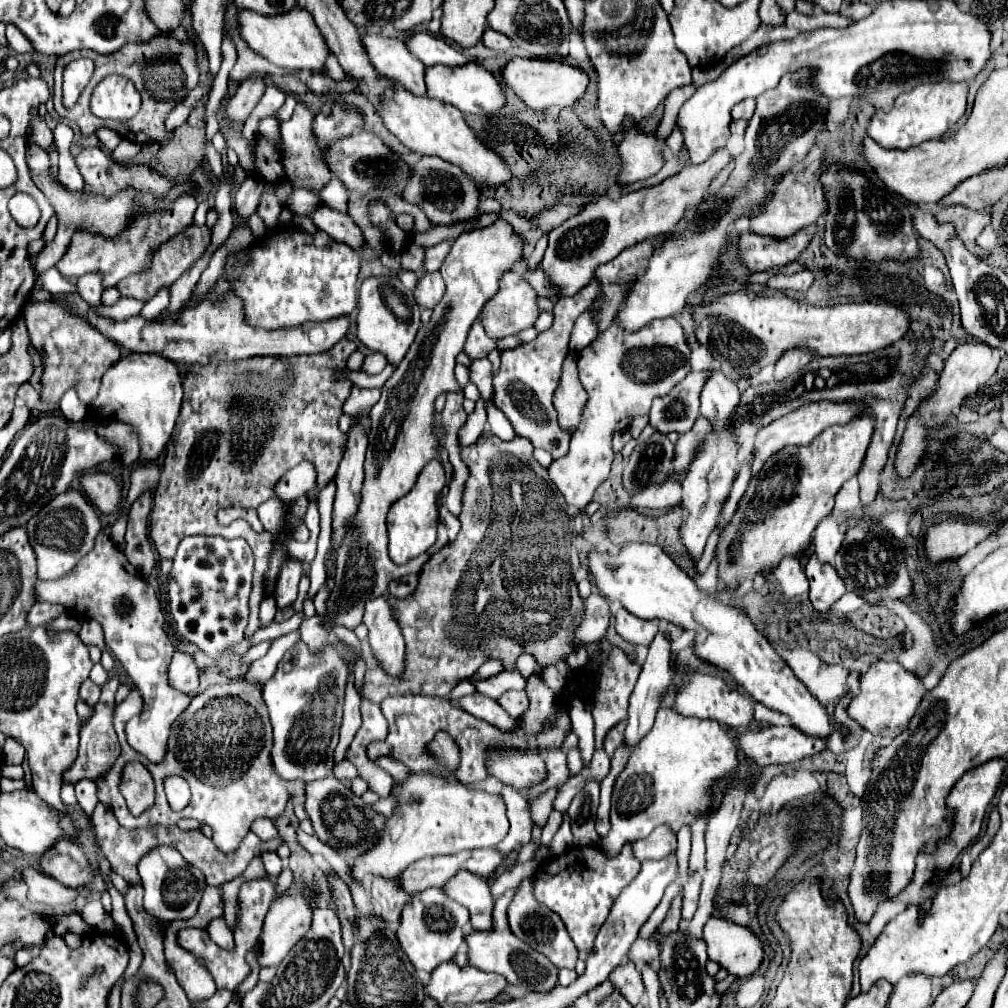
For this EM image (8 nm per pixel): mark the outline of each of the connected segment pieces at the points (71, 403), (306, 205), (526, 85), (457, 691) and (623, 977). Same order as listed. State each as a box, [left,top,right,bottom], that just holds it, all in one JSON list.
[[61,391,85,421],[287,189,323,215],[501,57,587,109],[451,681,477,701],[609,965,645,1005]]

